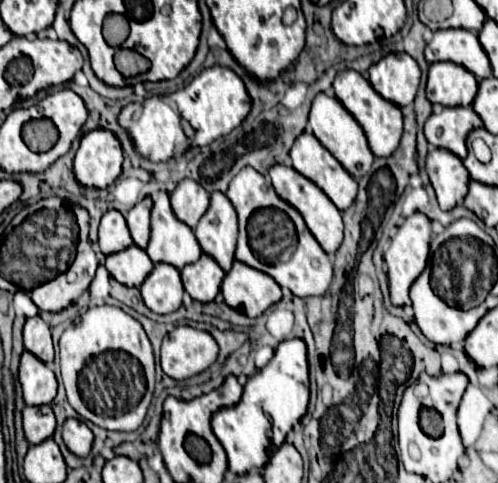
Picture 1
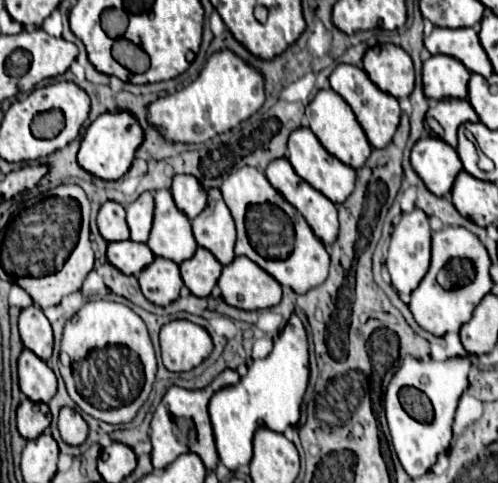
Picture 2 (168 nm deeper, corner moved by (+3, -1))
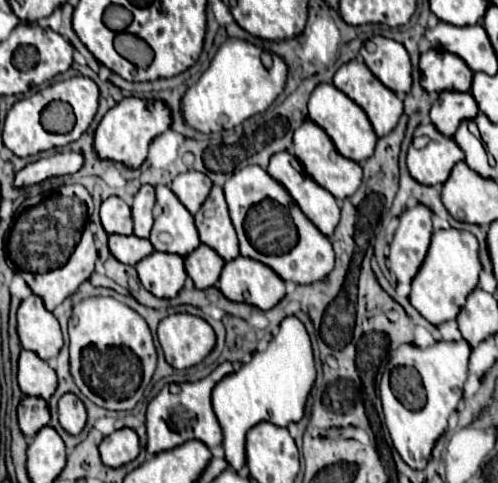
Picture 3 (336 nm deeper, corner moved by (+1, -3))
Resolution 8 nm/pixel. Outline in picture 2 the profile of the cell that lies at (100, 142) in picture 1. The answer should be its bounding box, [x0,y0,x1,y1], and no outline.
[78,111,142,181]

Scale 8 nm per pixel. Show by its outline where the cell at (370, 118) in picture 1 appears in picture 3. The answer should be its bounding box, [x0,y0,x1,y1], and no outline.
[334,59,402,137]

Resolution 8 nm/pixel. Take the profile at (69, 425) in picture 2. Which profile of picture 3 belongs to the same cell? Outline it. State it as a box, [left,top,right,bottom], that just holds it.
[58,393,86,435]

